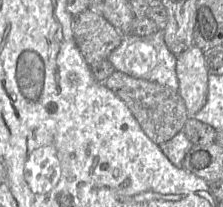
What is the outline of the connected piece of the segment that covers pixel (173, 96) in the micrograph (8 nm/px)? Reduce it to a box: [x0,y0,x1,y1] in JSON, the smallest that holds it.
[103,70,189,145]

